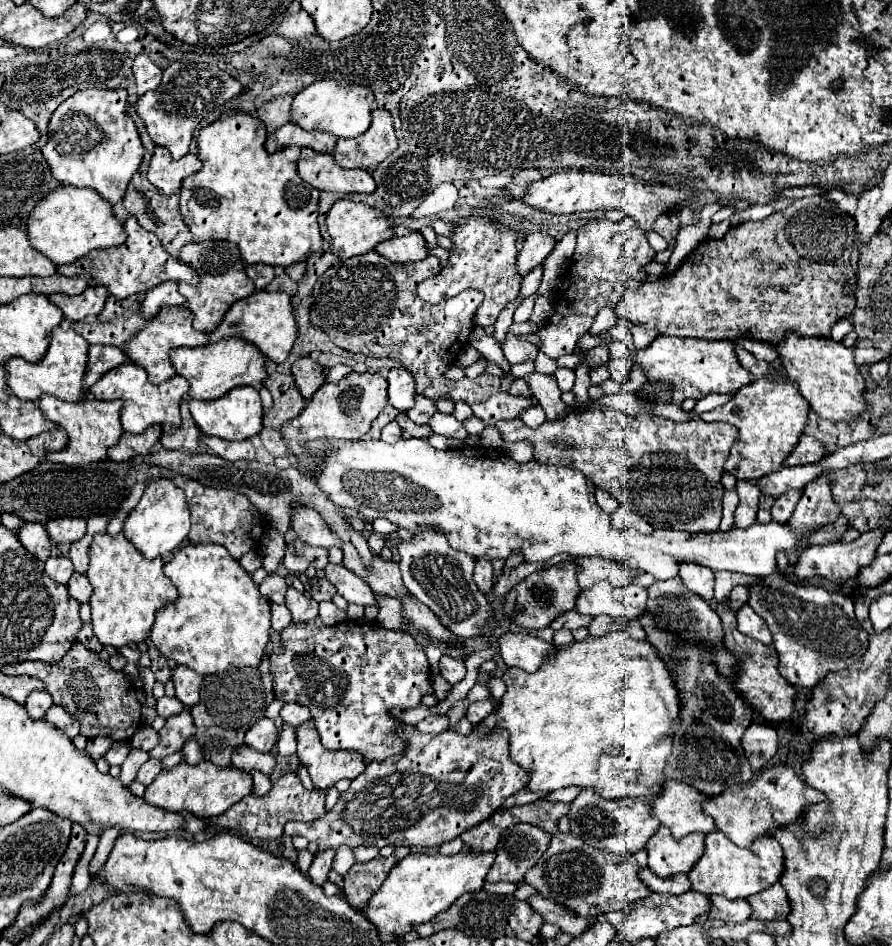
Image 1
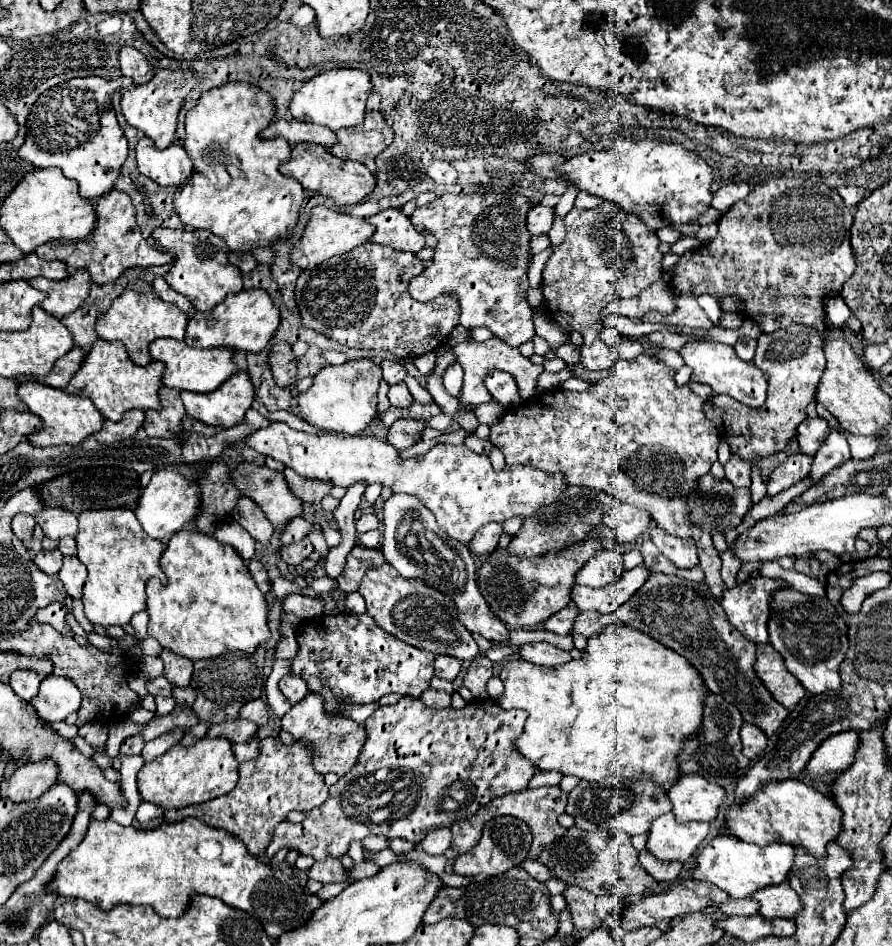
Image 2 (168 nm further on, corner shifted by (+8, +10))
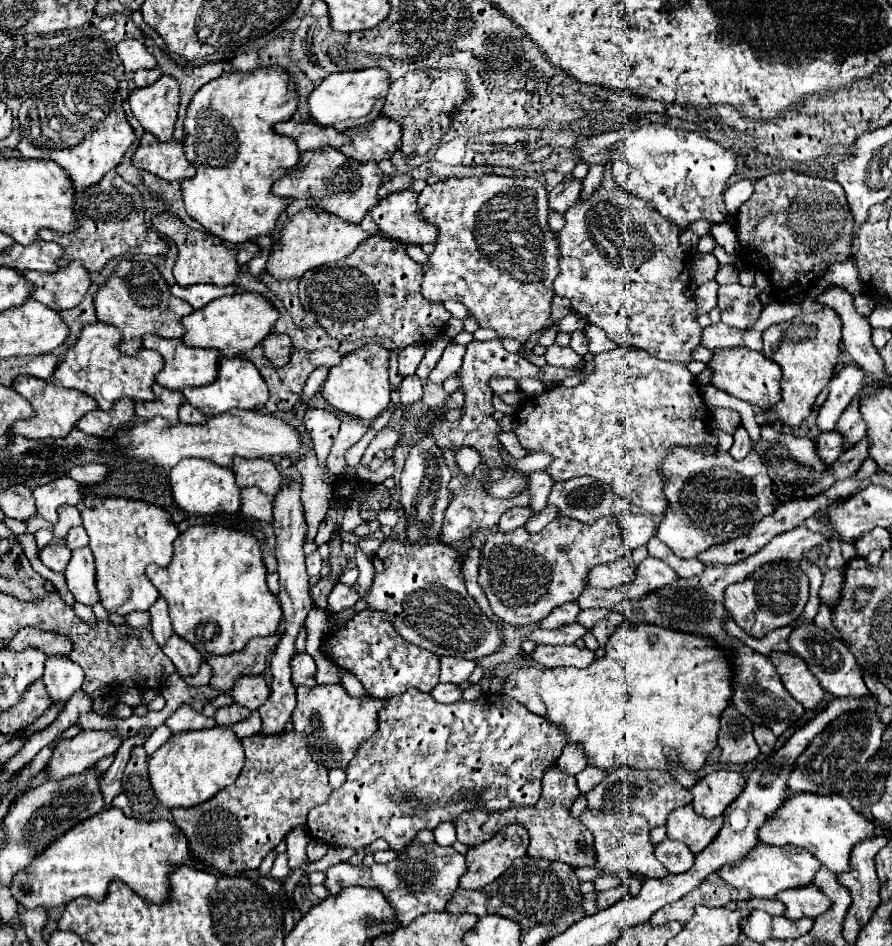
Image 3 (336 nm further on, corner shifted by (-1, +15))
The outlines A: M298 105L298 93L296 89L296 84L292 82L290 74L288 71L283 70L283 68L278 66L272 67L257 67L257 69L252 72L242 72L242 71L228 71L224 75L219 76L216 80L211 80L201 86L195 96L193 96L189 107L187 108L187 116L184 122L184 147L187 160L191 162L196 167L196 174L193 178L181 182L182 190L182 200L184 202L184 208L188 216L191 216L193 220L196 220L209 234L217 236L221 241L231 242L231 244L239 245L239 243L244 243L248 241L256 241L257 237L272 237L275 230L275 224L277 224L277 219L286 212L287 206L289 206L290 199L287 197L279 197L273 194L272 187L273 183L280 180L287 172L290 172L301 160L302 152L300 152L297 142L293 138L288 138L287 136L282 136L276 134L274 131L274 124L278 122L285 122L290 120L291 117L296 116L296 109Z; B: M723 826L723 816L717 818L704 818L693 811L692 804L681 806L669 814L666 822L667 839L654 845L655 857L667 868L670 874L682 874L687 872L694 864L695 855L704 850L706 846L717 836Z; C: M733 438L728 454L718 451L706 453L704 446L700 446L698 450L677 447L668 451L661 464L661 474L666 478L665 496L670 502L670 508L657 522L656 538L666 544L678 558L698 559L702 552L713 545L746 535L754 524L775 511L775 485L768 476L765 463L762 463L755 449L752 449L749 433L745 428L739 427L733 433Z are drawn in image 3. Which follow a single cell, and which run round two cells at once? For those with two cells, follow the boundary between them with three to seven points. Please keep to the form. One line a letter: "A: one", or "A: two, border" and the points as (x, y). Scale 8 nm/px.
A: one
B: two, border (667, 838), (680, 840), (694, 855)
C: two, border (751, 448), (742, 459), (738, 460), (728, 452)

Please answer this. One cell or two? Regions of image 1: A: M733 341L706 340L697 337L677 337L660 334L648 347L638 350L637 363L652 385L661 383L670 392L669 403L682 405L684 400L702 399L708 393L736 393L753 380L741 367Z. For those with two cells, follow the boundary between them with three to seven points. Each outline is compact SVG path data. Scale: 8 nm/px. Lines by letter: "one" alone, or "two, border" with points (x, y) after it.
A: one

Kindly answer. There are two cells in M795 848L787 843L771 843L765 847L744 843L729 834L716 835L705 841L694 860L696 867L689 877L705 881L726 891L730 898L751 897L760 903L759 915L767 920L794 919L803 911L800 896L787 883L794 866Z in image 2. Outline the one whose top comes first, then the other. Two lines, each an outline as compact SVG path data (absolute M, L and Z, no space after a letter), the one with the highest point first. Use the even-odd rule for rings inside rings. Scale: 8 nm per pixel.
M729 834L716 835L710 841L705 841L694 860L696 867L689 877L697 881L705 881L726 891L730 898L742 899L751 897L760 889L779 885L789 879L794 866L795 848L787 843L771 843L765 847L744 843Z
M787 882L760 889L752 898L760 903L759 915L767 920L794 919L803 911L800 896Z

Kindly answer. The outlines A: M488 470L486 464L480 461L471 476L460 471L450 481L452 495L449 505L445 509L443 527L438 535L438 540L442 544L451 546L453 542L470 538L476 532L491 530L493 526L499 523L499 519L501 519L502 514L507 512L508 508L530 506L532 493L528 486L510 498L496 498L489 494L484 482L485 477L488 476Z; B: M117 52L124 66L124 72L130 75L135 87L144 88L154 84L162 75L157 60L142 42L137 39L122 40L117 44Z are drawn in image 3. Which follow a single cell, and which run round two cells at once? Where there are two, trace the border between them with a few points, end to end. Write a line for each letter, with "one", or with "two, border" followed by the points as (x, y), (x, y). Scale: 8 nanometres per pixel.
A: one
B: two, border (157, 67), (152, 69), (141, 68), (129, 74)

